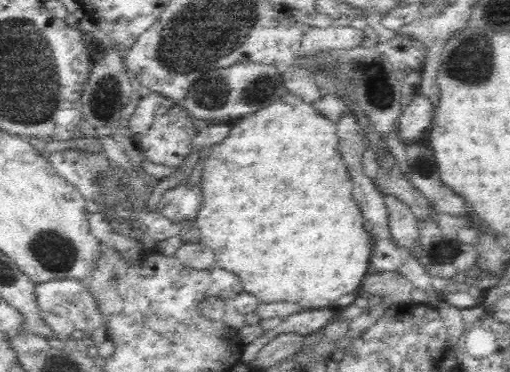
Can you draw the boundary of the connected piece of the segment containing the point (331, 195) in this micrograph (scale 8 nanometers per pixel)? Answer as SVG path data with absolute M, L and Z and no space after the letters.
M301 97L288 98L281 102L262 107L253 114L239 118L229 123L227 135L218 143L211 145L207 150L207 157L197 160L198 170L196 180L201 183L203 201L199 205L198 212L193 218L189 233L199 242L215 251L218 264L222 269L234 274L242 283L244 291L249 293L248 304L258 302L289 301L297 309L309 307L325 307L343 309L349 304L360 302L360 281L375 266L375 253L377 247L372 234L365 229L365 215L359 207L359 201L355 199L355 181L345 165L337 145L339 145L338 127L315 106L303 100Z

